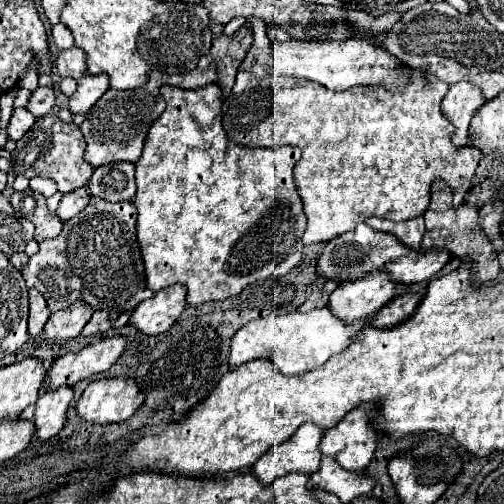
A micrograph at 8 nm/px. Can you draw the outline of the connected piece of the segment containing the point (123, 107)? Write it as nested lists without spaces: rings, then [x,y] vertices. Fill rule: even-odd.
[[[151,76],[147,84],[141,88],[125,90],[125,92],[109,88],[105,96],[99,98],[99,104],[95,104],[95,108],[91,108],[85,114],[85,120],[81,124],[81,132],[87,140],[87,150],[85,150],[87,162],[91,162],[93,166],[101,166],[117,160],[125,160],[125,162],[139,160],[147,130],[161,114],[159,88],[161,88],[161,80]]]

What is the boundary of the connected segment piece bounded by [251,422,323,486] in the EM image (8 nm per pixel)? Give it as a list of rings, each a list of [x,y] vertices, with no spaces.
[[[301,424],[301,428],[289,440],[263,452],[263,456],[259,456],[259,460],[253,464],[251,474],[259,480],[259,484],[269,486],[275,478],[281,478],[291,472],[317,472],[321,462],[321,436],[323,430],[315,424]]]

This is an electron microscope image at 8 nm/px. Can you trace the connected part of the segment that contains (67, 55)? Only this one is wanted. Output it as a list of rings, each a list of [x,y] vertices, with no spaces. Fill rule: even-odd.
[[[81,48],[63,50],[63,52],[59,52],[59,56],[55,60],[55,66],[57,66],[61,78],[75,78],[75,80],[79,80],[85,74],[85,70],[87,70],[85,52]]]

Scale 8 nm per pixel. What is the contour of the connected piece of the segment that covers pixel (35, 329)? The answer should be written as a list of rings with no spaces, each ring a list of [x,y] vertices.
[[[29,288],[29,336],[37,336],[43,332],[45,322],[49,320],[49,308],[45,298],[37,288]]]

